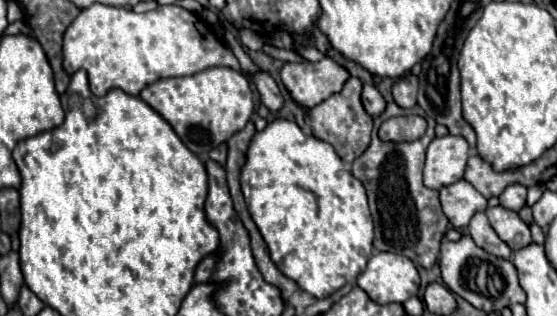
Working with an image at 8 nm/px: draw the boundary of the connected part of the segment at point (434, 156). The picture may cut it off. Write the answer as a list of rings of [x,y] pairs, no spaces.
[[[460,135],[436,137],[426,149],[424,165],[424,185],[430,189],[440,189],[442,185],[452,185],[464,177],[470,147]]]

